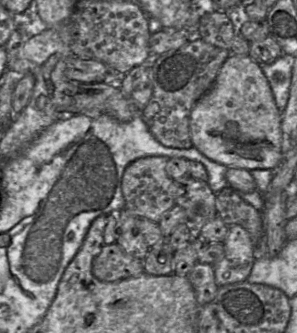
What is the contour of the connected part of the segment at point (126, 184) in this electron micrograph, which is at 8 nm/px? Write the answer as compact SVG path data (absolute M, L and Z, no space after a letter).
M146 156L130 163L123 171L121 179L125 208L137 216L158 223L162 215L175 205L174 183L166 173L168 158L164 156Z

